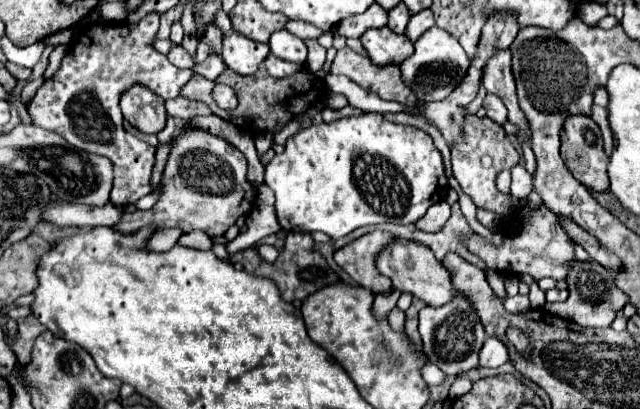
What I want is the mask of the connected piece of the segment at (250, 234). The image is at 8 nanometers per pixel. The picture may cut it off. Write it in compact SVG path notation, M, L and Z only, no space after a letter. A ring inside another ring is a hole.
M257 202L255 210L247 218L247 230L241 230L235 240L227 242L227 250L229 250L229 254L237 254L245 248L259 244L265 236L275 234L277 230L279 230L279 222L275 216L275 208L267 206L263 202Z

